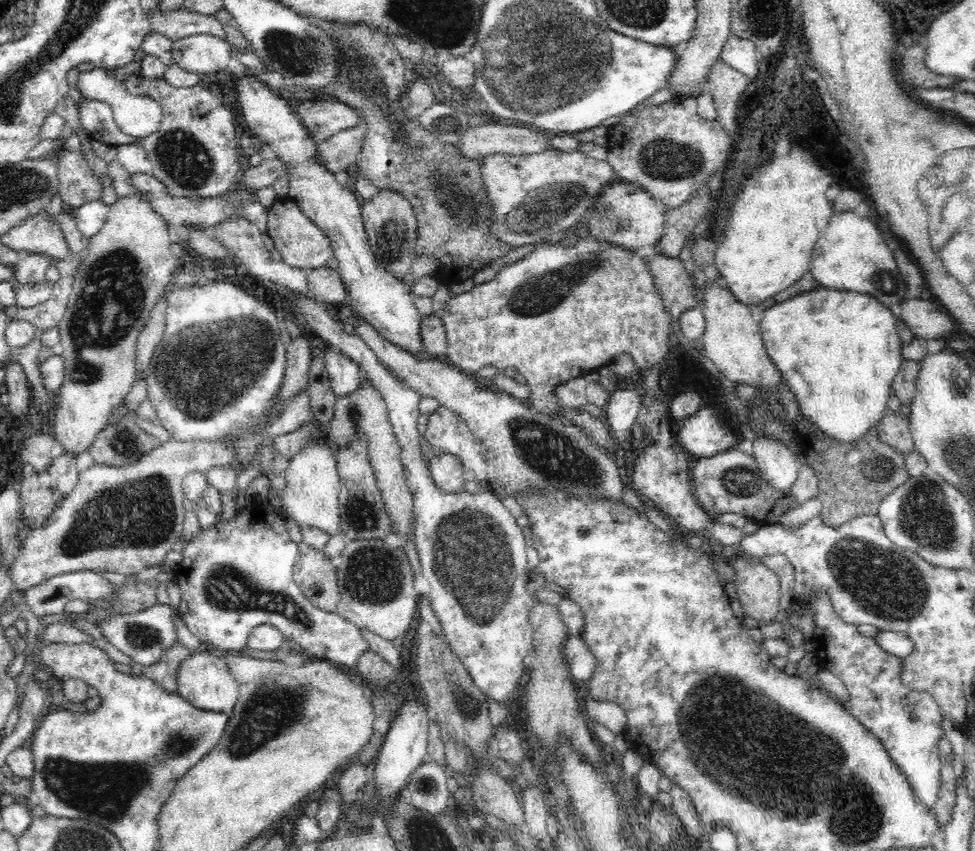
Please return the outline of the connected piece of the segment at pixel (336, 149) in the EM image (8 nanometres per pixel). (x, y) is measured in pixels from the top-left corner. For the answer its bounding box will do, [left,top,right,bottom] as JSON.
[319,117,367,175]

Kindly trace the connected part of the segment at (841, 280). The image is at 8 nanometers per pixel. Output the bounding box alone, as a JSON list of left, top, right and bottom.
[809,212,910,307]

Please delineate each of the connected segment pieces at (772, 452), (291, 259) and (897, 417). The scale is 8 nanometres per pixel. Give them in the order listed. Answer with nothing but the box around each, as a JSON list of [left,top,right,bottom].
[[753,436,801,491],[266,198,333,269],[875,412,915,455]]

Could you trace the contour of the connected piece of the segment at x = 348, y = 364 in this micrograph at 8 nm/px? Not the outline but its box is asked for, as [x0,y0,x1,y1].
[322,348,364,398]

